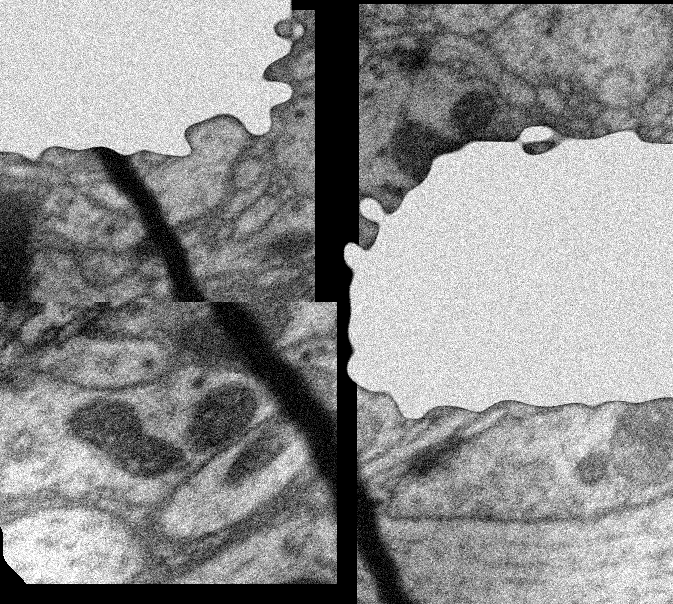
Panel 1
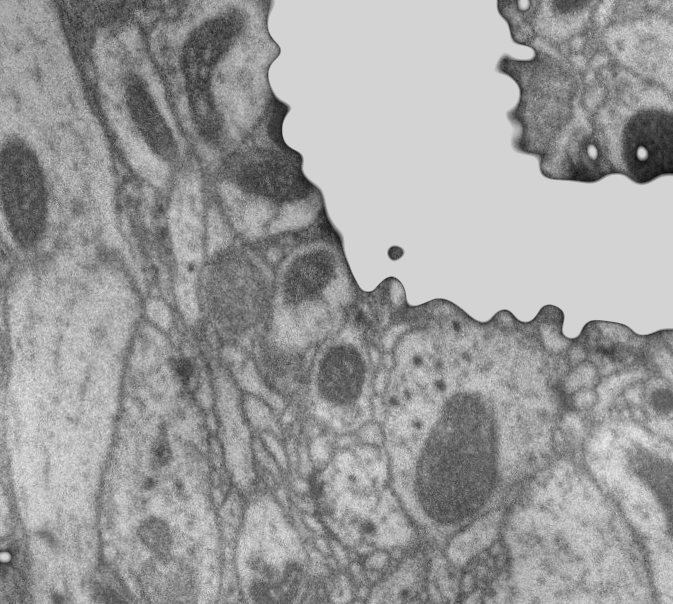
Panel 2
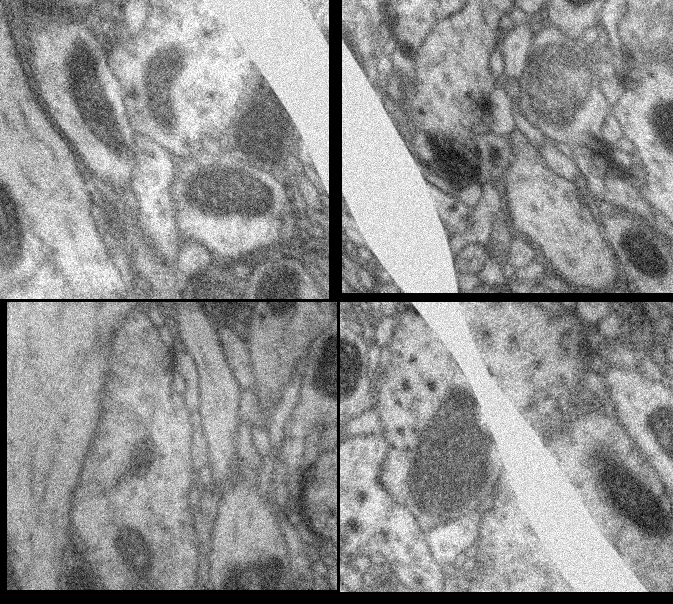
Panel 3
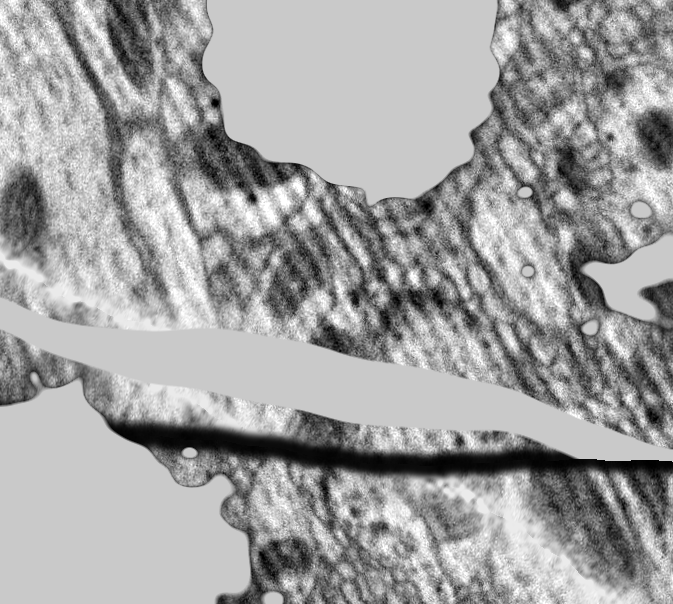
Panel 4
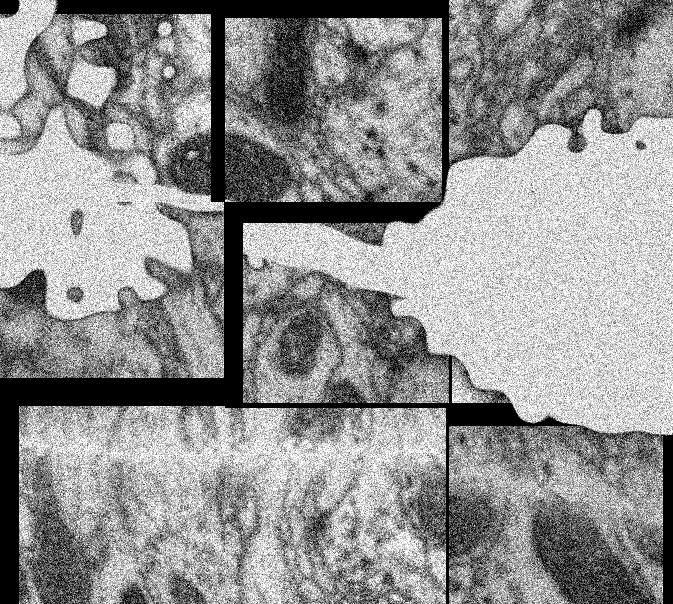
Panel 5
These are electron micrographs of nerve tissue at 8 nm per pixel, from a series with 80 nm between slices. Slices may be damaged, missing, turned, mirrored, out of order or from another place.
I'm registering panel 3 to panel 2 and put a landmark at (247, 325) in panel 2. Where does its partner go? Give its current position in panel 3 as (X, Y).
(239, 320)

